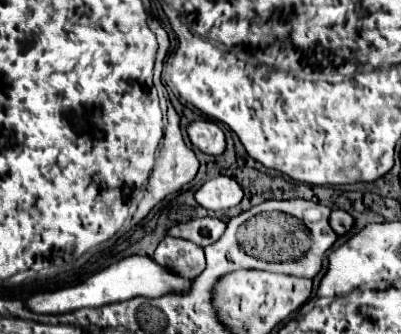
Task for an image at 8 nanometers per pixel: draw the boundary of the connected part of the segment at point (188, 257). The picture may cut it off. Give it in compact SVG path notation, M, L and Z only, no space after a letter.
M167 236L159 242L159 246L153 254L153 260L159 266L163 266L187 280L197 278L205 270L203 248L199 248L197 244L193 244L189 240L179 240L173 236Z

